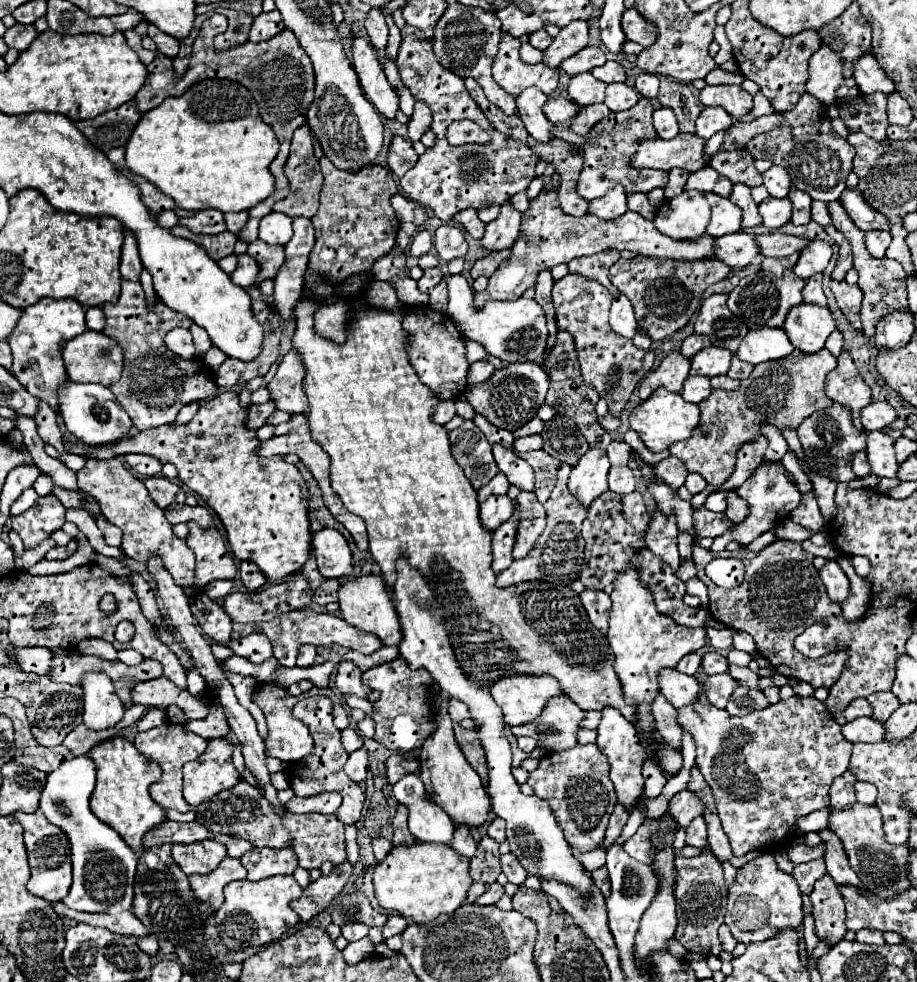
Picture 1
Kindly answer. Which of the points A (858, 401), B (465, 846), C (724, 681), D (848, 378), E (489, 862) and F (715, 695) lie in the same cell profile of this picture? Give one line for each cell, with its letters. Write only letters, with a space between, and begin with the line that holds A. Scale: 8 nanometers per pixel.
A D
B
C F
E

